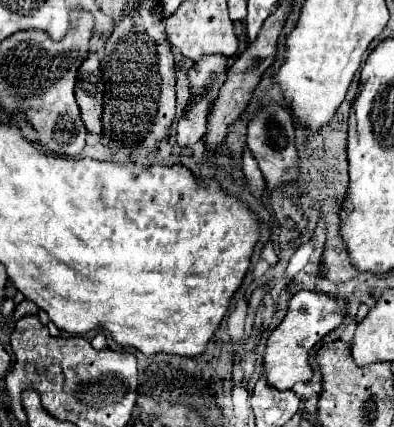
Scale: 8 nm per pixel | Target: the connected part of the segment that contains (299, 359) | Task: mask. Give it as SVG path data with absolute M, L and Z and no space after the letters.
M301 290L289 300L289 308L281 324L271 332L265 346L265 374L267 382L277 390L291 390L295 382L309 382L313 378L313 370L309 364L311 348L331 330L335 330L347 314L347 302L325 294L325 292L307 292Z

